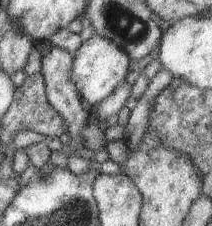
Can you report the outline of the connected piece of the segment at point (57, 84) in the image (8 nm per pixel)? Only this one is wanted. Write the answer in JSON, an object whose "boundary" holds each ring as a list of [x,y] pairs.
{"boundary":[[[52,45],[51,50],[48,53],[44,53],[42,63],[43,68],[41,73],[45,79],[47,100],[54,108],[55,113],[59,113],[59,115],[63,117],[64,123],[67,123],[66,132],[71,136],[69,147],[73,150],[70,153],[79,157],[78,149],[85,147],[83,141],[81,141],[81,135],[83,135],[81,129],[87,125],[89,109],[87,108],[87,105],[81,101],[77,91],[75,91],[75,87],[73,87],[73,83],[71,83],[71,54],[62,47]]]}

